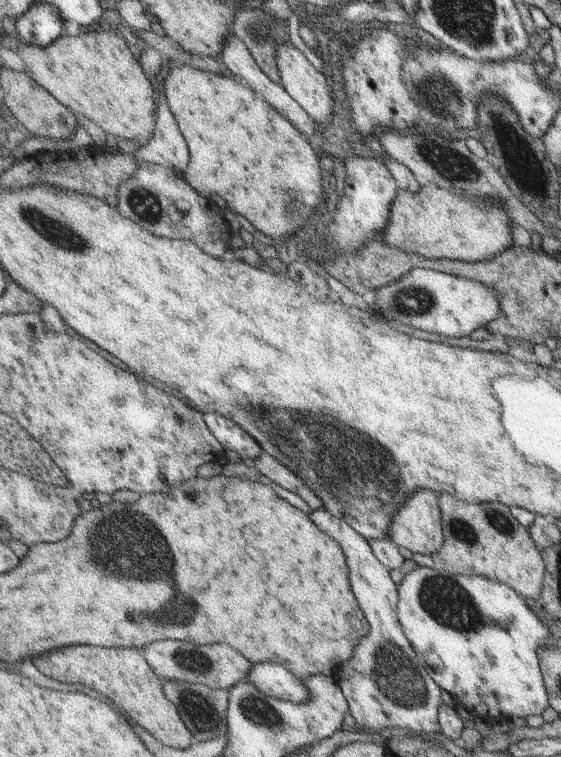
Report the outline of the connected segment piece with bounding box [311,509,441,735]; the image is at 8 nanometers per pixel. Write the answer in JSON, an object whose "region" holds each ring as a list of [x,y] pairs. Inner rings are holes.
{"region":[[[325,509],[313,512],[311,516],[315,516],[315,522],[319,524],[319,528],[323,528],[323,532],[327,532],[331,538],[335,538],[343,544],[343,550],[349,556],[347,560],[349,560],[349,568],[351,568],[351,584],[355,588],[359,608],[363,608],[362,615],[367,616],[366,621],[369,625],[369,631],[366,634],[367,640],[358,640],[353,656],[341,667],[336,676],[350,704],[350,714],[366,730],[405,728],[405,730],[414,732],[415,735],[437,734],[440,732],[439,726],[437,726],[437,708],[441,704],[441,700],[439,700],[441,690],[437,688],[437,683],[425,674],[427,666],[418,659],[410,641],[406,639],[402,631],[398,614],[395,614],[398,592],[395,592],[395,584],[389,578],[387,568],[373,556],[366,538],[361,536],[360,532],[357,532],[346,520],[333,516],[331,512],[325,512]]]}

